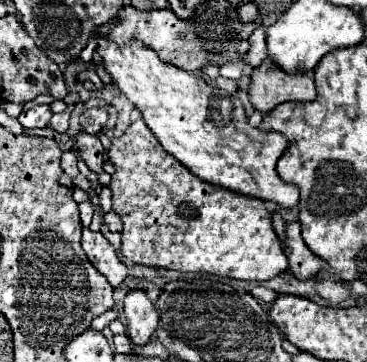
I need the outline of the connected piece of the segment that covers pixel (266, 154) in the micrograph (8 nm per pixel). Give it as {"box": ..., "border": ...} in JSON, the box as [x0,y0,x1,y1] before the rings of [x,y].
{"box":[96,33,300,207],"border":[[[96,33],[96,43],[96,51],[112,81],[142,113],[144,123],[158,137],[162,147],[184,167],[212,185],[262,201],[274,201],[282,207],[298,205],[300,195],[296,185],[284,183],[276,173],[276,161],[288,147],[286,137],[282,137],[282,133],[252,127],[238,97],[232,95],[228,105],[226,95],[222,101],[216,89],[204,83],[202,77],[166,65],[158,55],[154,55],[154,49],[146,49],[142,41],[130,39],[128,43],[118,45]]]}

